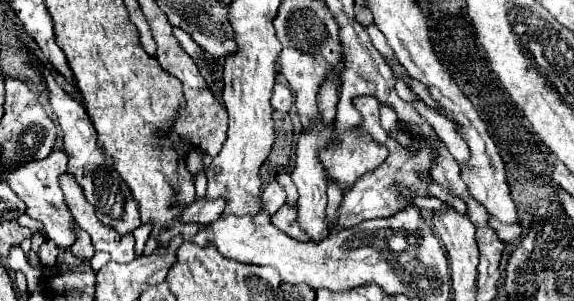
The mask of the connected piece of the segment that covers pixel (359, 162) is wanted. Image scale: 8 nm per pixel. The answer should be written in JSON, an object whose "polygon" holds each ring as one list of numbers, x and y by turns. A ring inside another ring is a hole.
{"polygon":[[355,127,355,129,345,131,341,135,341,143,335,143,335,131,333,131,331,141,327,143,327,147,319,151,319,161,325,167,325,181,327,183,337,183,341,187,341,191,347,191,347,189,351,189,351,185,361,175,365,175,365,173,377,169,379,165,383,165,387,155,389,155,389,151,379,141,369,137,369,133,365,133,363,129]]}

